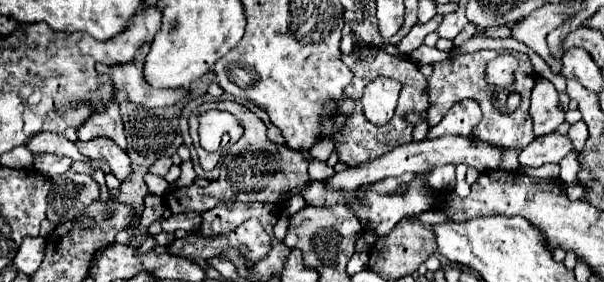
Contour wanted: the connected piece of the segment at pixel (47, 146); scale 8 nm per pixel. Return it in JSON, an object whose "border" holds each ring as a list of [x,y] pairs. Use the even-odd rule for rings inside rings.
{"border":[[[38,133],[26,143],[26,147],[32,151],[32,155],[54,153],[54,155],[66,155],[74,161],[86,161],[84,155],[78,153],[74,143],[70,143],[66,137],[54,135],[54,133]]]}

